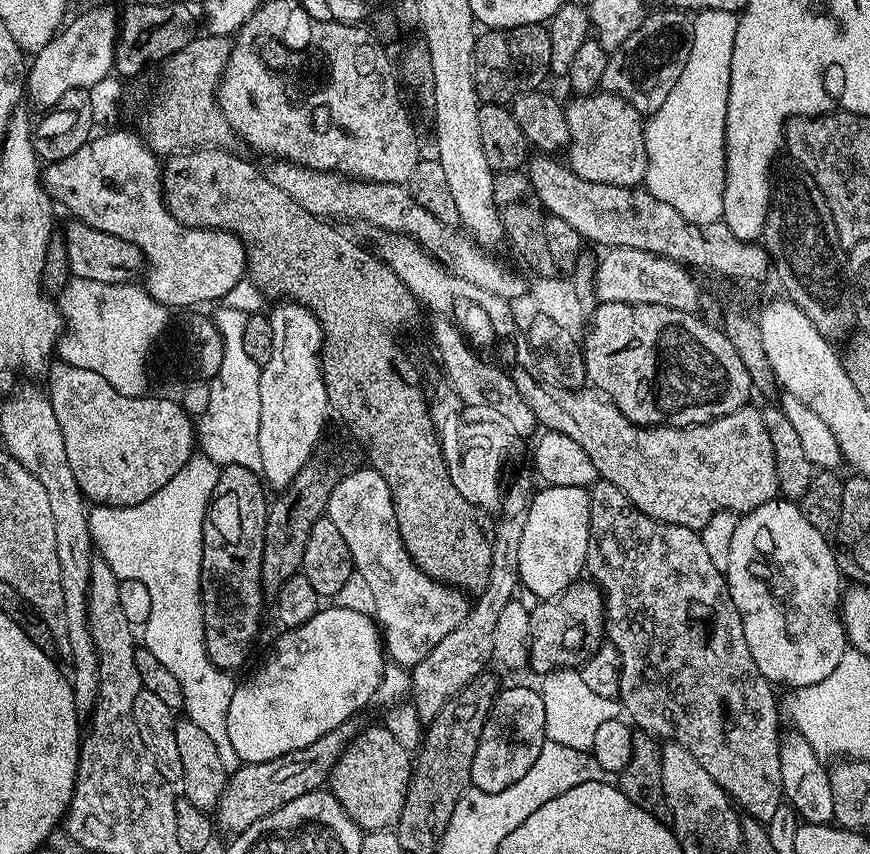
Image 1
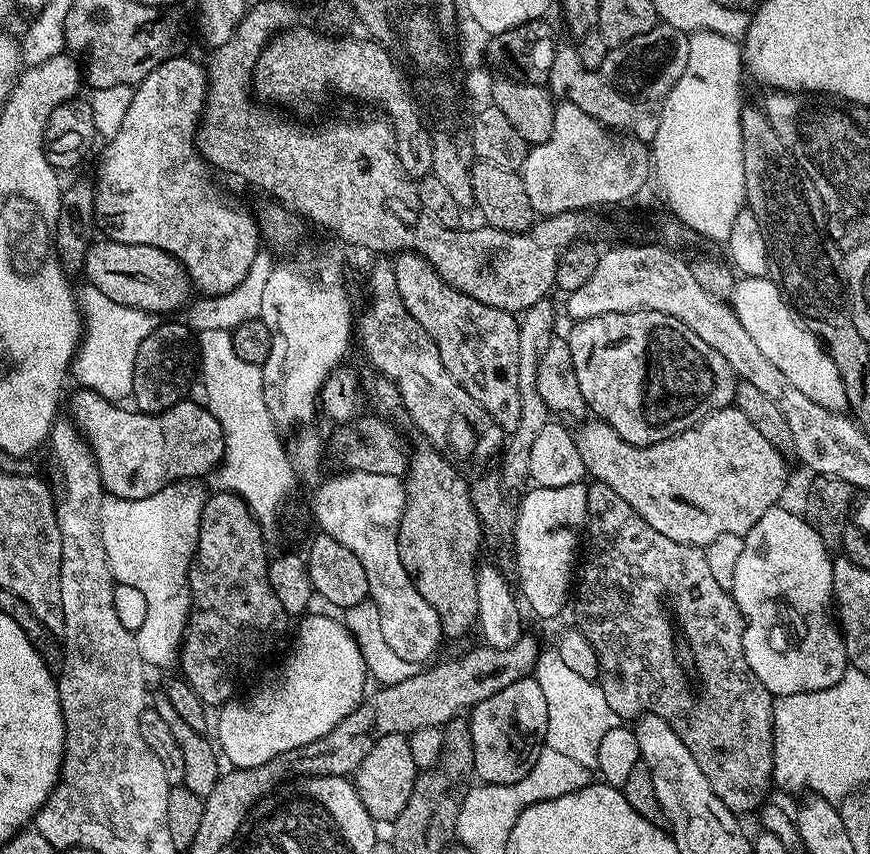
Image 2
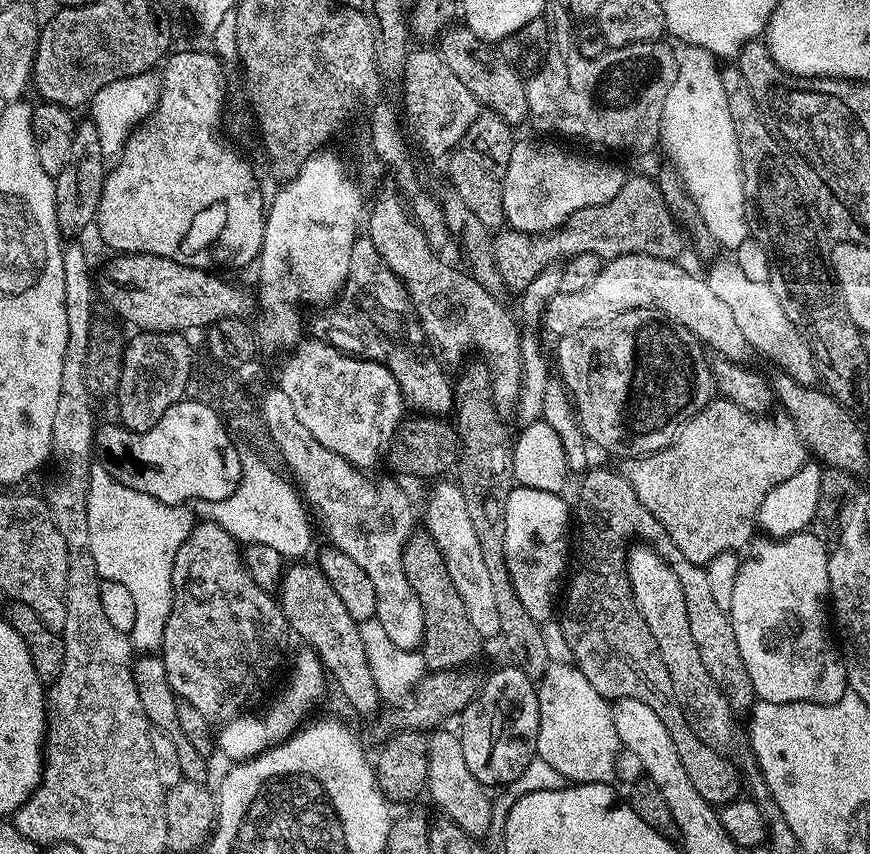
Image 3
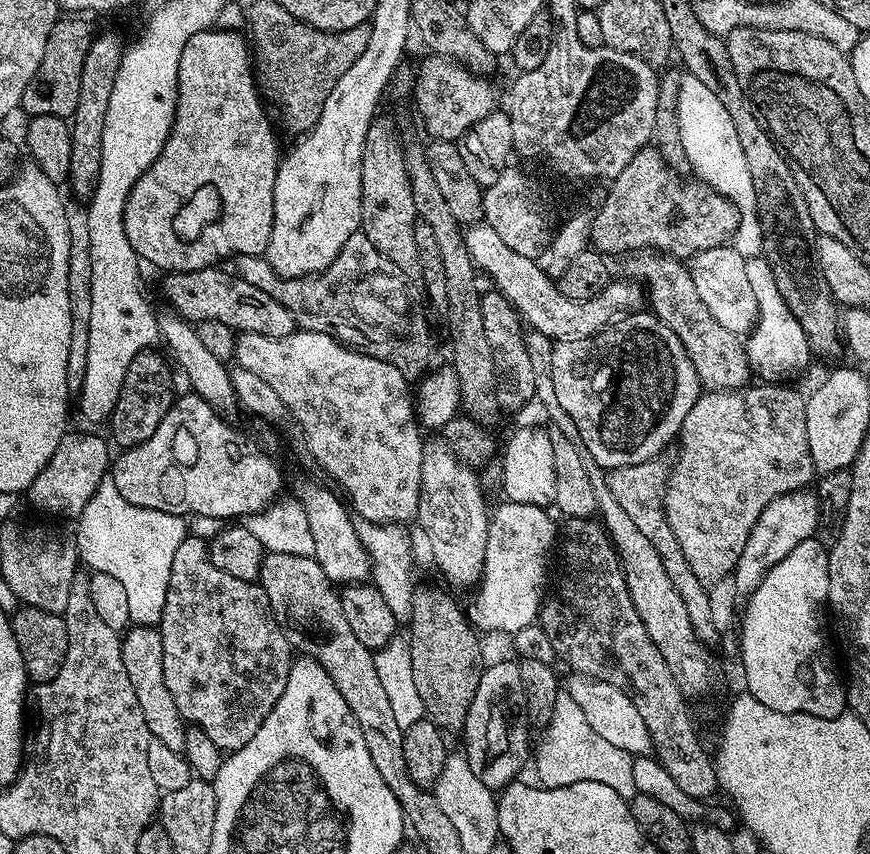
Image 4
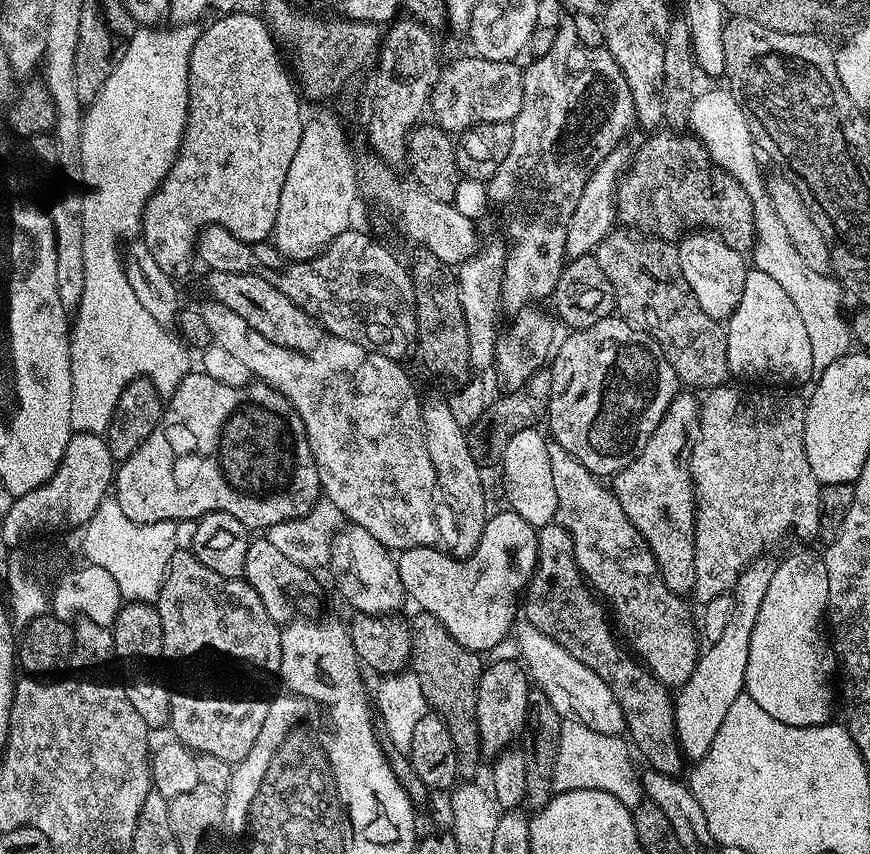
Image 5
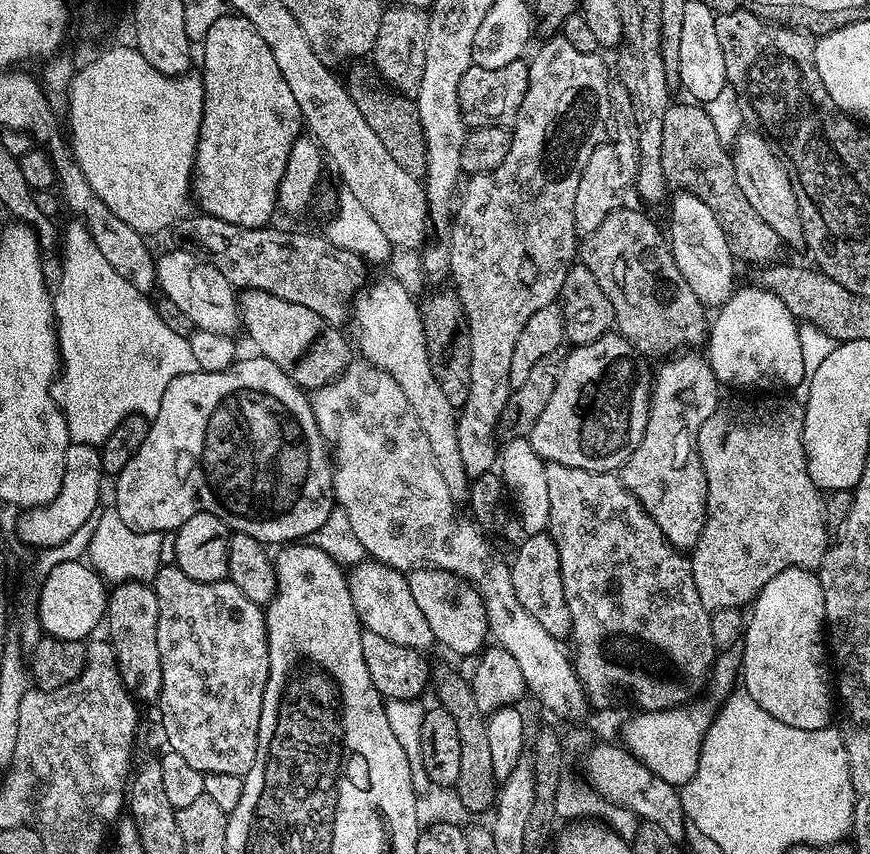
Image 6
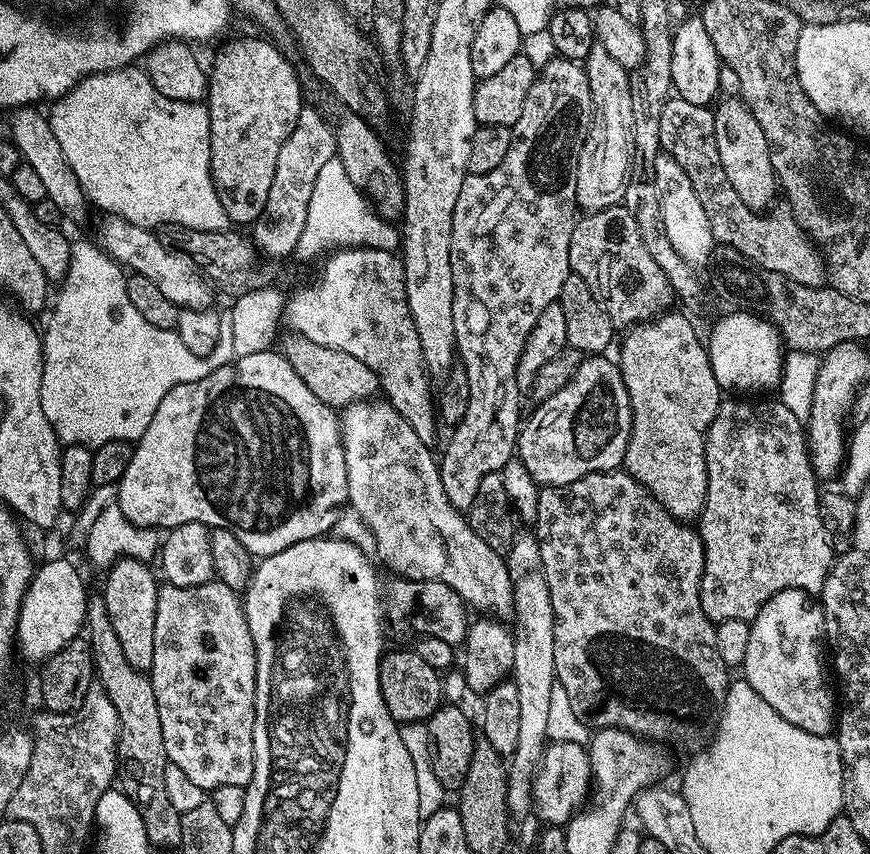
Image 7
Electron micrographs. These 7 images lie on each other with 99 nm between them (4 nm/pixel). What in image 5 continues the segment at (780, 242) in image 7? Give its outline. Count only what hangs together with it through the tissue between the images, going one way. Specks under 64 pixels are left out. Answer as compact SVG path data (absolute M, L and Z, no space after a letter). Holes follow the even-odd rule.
M684 130L664 131L653 131L649 135L652 137L640 149L638 147L635 149L628 171L620 177L620 183L616 186L616 214L619 223L629 230L635 229L635 231L656 236L659 240L676 242L689 231L689 220L692 226L703 226L705 229L714 230L717 236L727 237L728 228L720 224L720 215L728 211L729 218L736 220L734 247L742 254L751 253L758 235L758 223L756 224L755 218L752 217L754 206L750 202L750 194L742 190L739 182L727 170L713 162L706 146L697 136Z

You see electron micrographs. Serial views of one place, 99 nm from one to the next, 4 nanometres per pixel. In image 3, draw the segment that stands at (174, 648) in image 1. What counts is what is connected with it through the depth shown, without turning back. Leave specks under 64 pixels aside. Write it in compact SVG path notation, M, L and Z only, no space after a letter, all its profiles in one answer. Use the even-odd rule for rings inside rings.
M93 463L88 472L88 497L86 498L86 529L88 549L94 558L96 573L101 581L122 582L126 590L134 598L134 630L130 634L133 649L140 654L152 654L159 649L164 637L166 618L170 618L172 609L172 567L174 558L192 533L194 513L191 507L183 504L167 504L158 502L158 498L150 498L150 494L142 494L138 490L130 490L122 486L104 468L103 463Z

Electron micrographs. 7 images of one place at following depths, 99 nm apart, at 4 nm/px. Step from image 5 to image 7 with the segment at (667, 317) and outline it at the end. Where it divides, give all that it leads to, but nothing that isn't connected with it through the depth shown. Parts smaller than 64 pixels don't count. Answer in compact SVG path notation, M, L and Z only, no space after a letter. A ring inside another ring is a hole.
M626 207L589 212L577 219L570 234L568 266L582 282L586 282L586 286L590 286L594 298L598 298L602 310L610 314L617 329L627 330L633 324L655 320L673 307L670 278L666 278L662 266L654 262L650 250L646 250L646 242L642 242L642 234L638 232L638 222L634 222L634 214Z

